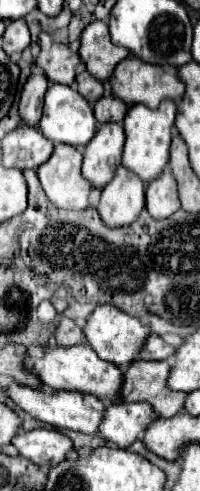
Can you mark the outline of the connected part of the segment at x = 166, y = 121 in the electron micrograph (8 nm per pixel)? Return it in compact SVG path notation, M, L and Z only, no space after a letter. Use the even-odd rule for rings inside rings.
M166 102L160 104L156 110L150 110L144 104L134 104L128 108L126 118L124 118L124 132L126 132L126 144L124 144L124 154L122 154L122 166L134 172L140 180L150 182L156 176L162 174L170 160L170 138L172 138L172 126L176 118L176 104Z

